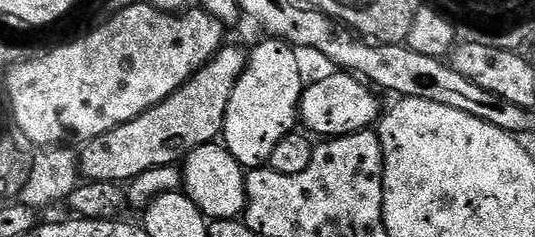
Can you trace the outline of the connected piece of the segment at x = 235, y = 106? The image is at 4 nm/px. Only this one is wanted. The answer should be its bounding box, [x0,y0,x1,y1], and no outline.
[220,39,304,171]

